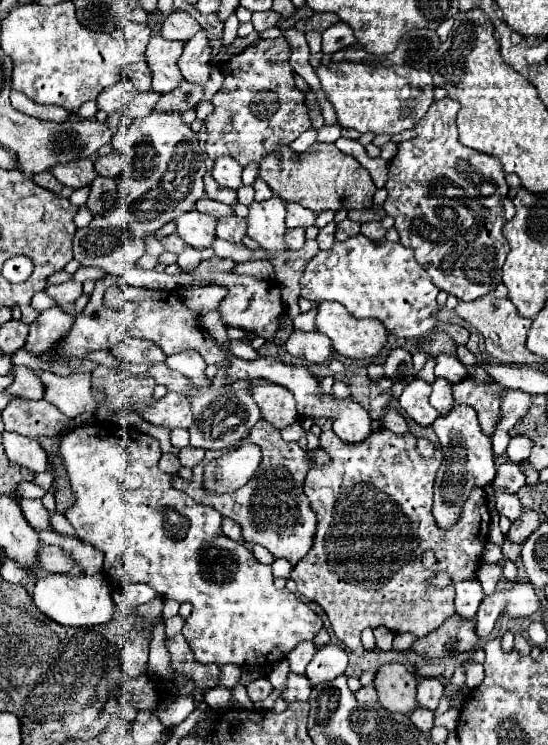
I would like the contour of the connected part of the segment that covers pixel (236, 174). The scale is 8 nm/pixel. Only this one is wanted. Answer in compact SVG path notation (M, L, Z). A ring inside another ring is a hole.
M219 157L215 161L215 167L213 167L213 179L221 185L221 187L227 187L227 189L239 189L243 183L241 183L241 171L243 167L235 161L235 159L229 159L229 157Z

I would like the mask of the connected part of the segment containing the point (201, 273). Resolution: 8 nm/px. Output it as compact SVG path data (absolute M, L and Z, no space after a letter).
M213 257L209 261L203 261L195 271L191 271L191 275L195 275L195 277L209 277L211 275L213 277L213 283L225 285L229 289L229 295L219 305L221 317L223 317L223 321L227 325L239 327L239 329L245 329L245 331L251 331L251 333L257 333L267 343L273 341L275 339L275 333L281 327L281 317L285 313L283 303L281 303L281 289L279 289L279 285L277 283L271 283L271 281L257 279L257 277L235 275L231 271L233 267L235 267L233 261Z

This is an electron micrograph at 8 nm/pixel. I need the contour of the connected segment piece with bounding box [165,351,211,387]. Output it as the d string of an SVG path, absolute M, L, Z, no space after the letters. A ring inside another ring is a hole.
M185 351L185 353L177 353L173 357L167 357L165 365L169 369L175 369L179 373L183 373L185 377L189 377L197 387L211 387L211 381L207 381L207 377L203 375L205 371L205 361L201 355L197 355L197 351Z

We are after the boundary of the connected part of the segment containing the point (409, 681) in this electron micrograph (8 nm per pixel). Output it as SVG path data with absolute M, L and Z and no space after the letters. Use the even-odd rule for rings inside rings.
M387 663L375 677L379 703L391 713L411 713L417 707L417 677L399 663Z

